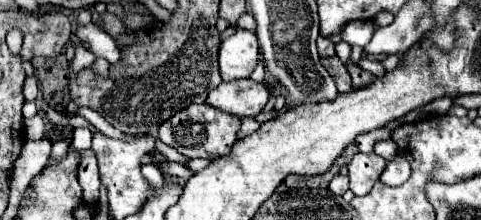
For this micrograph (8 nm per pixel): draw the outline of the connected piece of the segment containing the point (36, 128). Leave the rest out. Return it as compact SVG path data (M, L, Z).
M36 115L34 119L26 119L24 125L26 125L28 139L42 139L46 135L46 125L44 125L40 115Z

